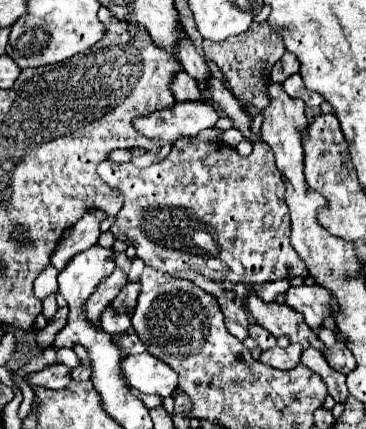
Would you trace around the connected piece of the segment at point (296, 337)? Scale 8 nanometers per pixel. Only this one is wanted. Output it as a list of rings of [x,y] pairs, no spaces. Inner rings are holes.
[[[250,293],[246,305],[248,305],[248,311],[252,313],[252,317],[256,319],[256,323],[260,327],[264,327],[270,335],[274,335],[274,337],[284,335],[284,337],[288,337],[290,343],[300,343],[304,349],[308,345],[312,345],[314,349],[324,353],[326,345],[306,325],[304,317],[300,317],[300,313],[288,309],[284,303],[264,303],[254,293]]]

